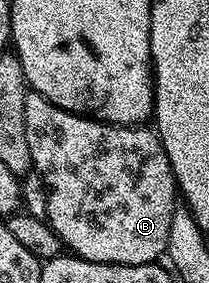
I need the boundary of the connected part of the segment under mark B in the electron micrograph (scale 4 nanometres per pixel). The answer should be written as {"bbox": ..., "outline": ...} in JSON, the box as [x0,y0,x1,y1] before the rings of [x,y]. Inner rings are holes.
{"bbox":[25,92,177,266],"outline":[[[34,92],[28,93],[25,100],[25,136],[29,140],[29,152],[34,169],[38,170],[43,178],[43,185],[47,187],[47,217],[55,235],[59,237],[60,243],[74,257],[84,258],[90,262],[107,262],[111,266],[149,266],[160,261],[167,252],[169,244],[169,228],[173,224],[173,216],[177,209],[177,187],[173,168],[169,164],[169,156],[163,147],[163,141],[154,129],[146,125],[138,126],[115,126],[111,122],[101,122],[98,118],[92,118],[86,114],[74,114],[65,108],[57,108],[45,96]]]}

